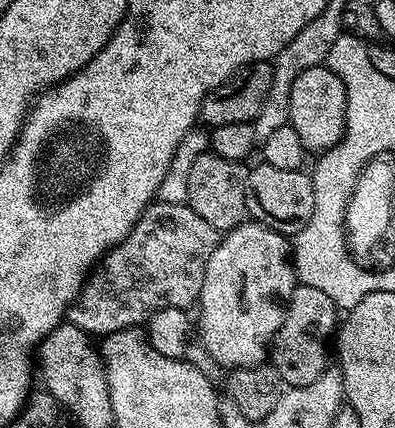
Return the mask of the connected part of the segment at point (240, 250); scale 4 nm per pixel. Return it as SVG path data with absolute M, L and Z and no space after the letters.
M247 222L236 226L231 232L225 233L219 239L216 250L208 258L206 270L202 274L202 289L198 295L198 303L196 305L196 336L202 339L202 348L215 360L218 364L223 364L223 369L233 370L236 368L255 368L257 364L263 363L267 359L268 349L273 341L275 334L278 333L278 327L282 321L287 298L292 294L292 290L296 287L296 277L294 275L294 265L292 263L292 244L287 237L280 235L276 230L268 230L268 226L263 224L255 224Z

